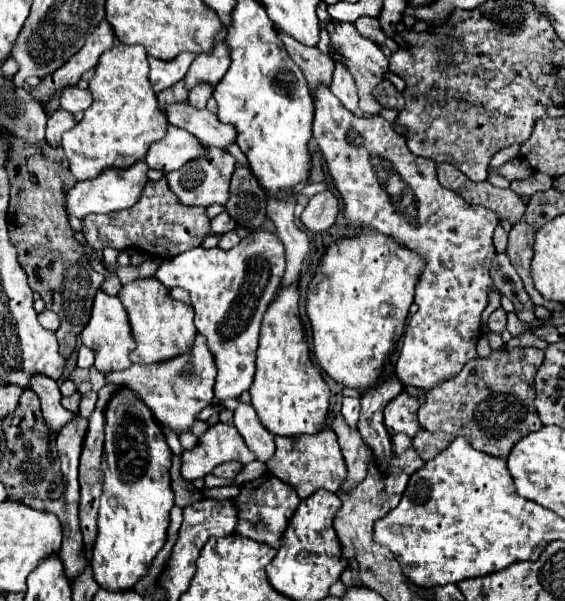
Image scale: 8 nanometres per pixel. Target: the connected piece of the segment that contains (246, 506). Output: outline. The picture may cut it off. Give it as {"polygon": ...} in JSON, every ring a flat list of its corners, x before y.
{"polygon":[[264,473,262,477,238,485,240,495,234,497,234,505,238,511,238,527,236,533,250,537,260,543,268,543,270,547,280,547,282,531,286,531,286,523,290,521,290,515,294,515,294,507,298,507,300,499,296,491,288,485,276,479,272,473]]}

